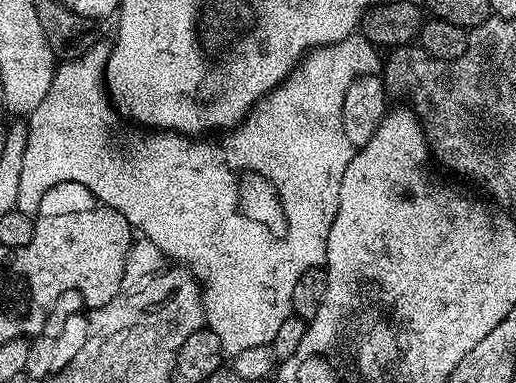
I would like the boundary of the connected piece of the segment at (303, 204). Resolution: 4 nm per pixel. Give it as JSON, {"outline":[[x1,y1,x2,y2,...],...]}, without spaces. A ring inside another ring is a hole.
{"outline":[[353,33,337,43,312,48,280,86,265,95,239,125,225,130,219,137,185,137,179,133,157,130,155,133,148,133,145,139,130,144,121,155,120,152,100,155,100,187,91,187,87,194,103,206,112,207,122,213,129,226,143,238,158,245,162,253,166,253,175,263,181,263,196,276,196,281,202,288,200,296,204,306,204,322,207,330,214,332,218,341,222,341,225,356,242,353,242,349,254,349,254,345,271,344,274,333,278,333,282,326,282,321,286,321,286,317,293,314,292,298,298,277,302,277,302,273,306,273,311,267,320,267,324,263,330,225,334,225,334,217,338,213,342,173,346,173,346,165,350,165,354,154,350,137,346,137,346,129,342,129,342,101,346,101,346,89,350,89,352,80,357,75,375,75,381,67,382,55,376,44,364,38,363,34]]}

